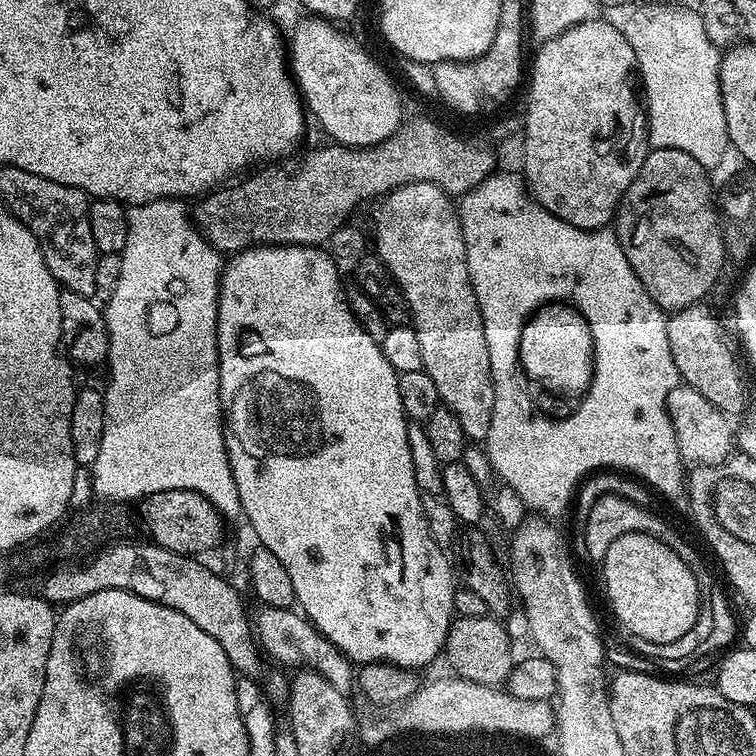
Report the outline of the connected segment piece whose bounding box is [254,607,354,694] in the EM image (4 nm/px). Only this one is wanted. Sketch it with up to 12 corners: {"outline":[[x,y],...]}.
{"outline":[[261,607],[259,643],[292,670],[353,691],[353,661],[307,616]]}

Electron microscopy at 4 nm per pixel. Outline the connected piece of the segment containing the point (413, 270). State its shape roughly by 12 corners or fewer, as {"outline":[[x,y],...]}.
{"outline":[[395,188],[375,255],[408,303],[441,405],[494,418],[486,330],[449,193]]}

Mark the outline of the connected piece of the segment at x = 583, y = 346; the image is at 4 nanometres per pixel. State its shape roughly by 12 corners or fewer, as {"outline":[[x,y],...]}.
{"outline":[[545,304],[524,323],[520,366],[552,392],[588,391],[584,315]]}

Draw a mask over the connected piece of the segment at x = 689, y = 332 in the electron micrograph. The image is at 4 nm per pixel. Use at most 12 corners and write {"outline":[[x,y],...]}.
{"outline":[[707,303],[668,316],[681,381],[729,414],[744,380]]}

